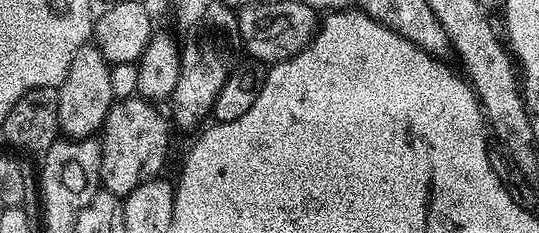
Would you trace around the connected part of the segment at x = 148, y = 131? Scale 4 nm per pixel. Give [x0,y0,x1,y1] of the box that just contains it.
[100,98,170,198]

